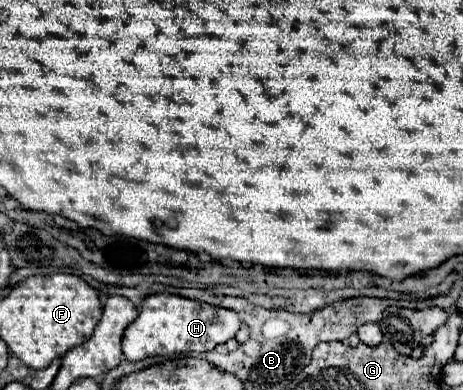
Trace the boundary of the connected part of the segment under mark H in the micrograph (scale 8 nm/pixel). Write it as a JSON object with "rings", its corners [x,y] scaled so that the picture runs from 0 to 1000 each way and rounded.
{"rings":[[[326,754],[309,769],[296,821],[283,826],[266,856],[266,908],[274,923],[309,923],[322,913],[365,913],[387,903],[451,903],[508,867],[516,841],[521,815],[508,795],[378,754]]]}

